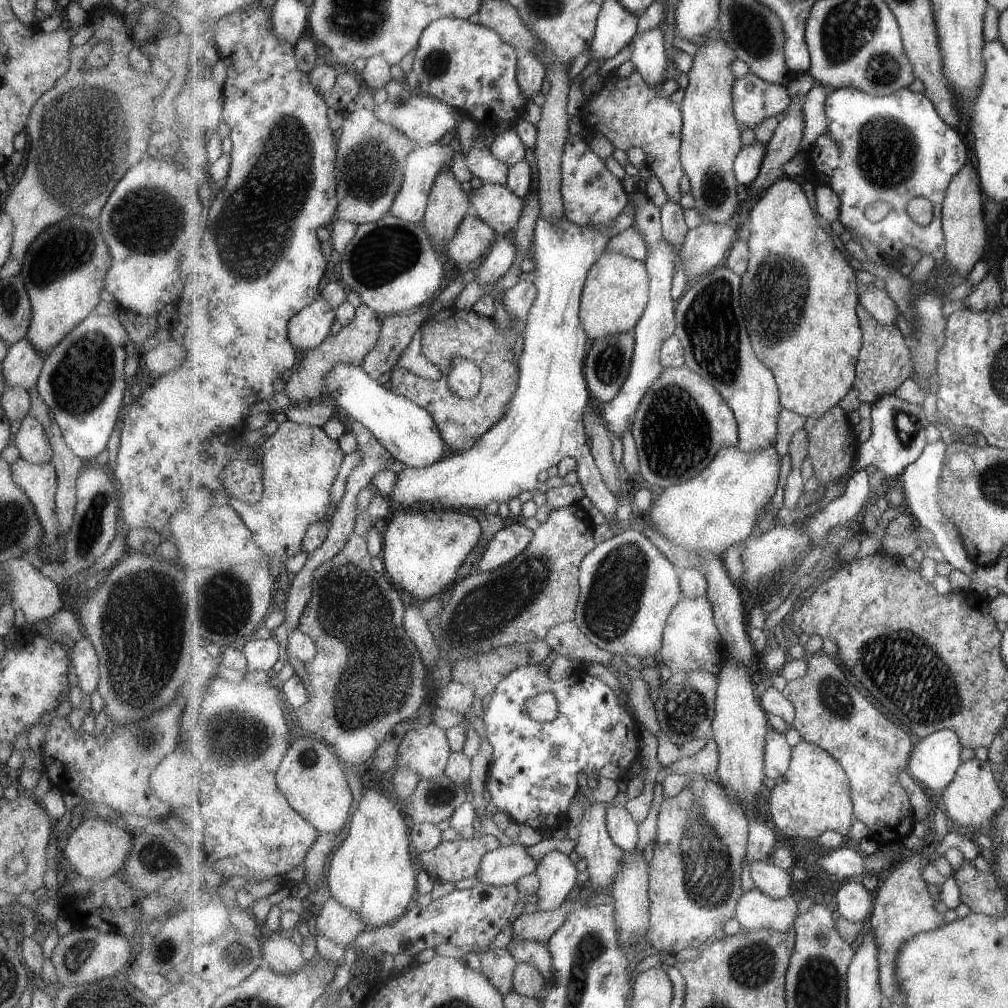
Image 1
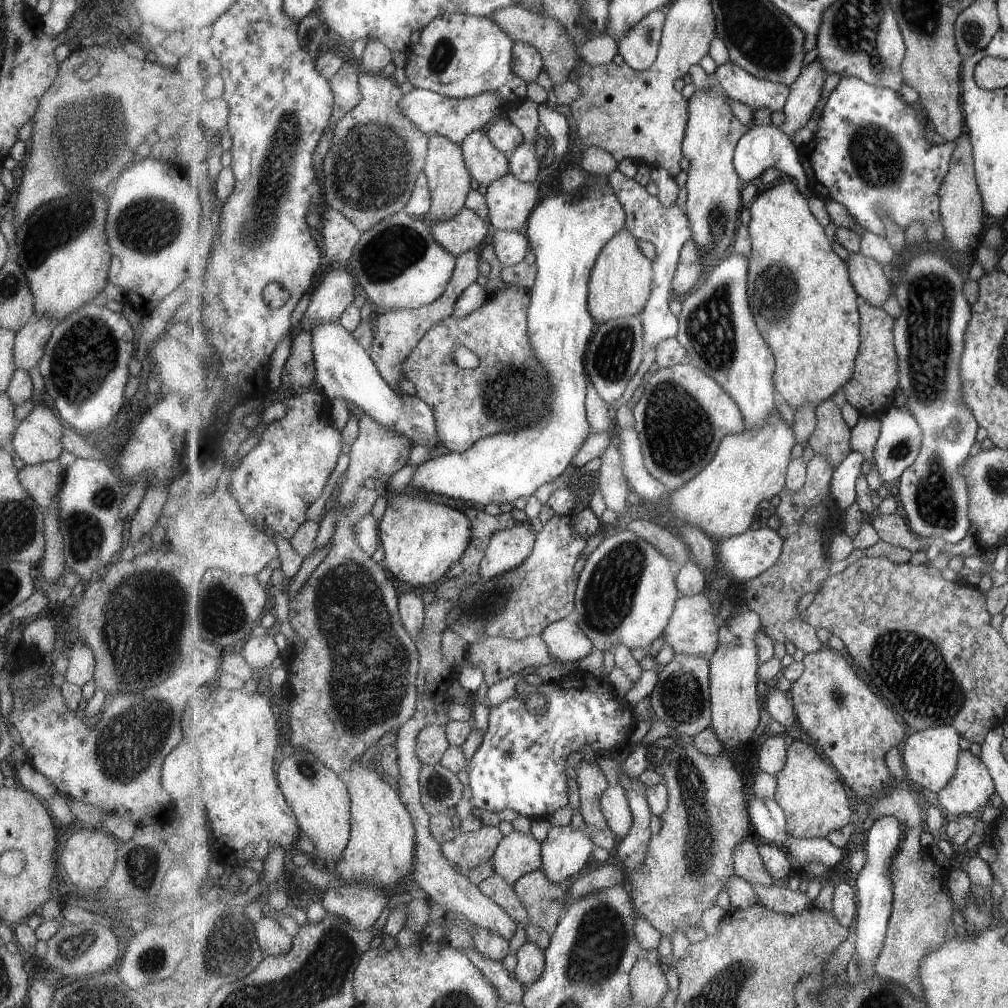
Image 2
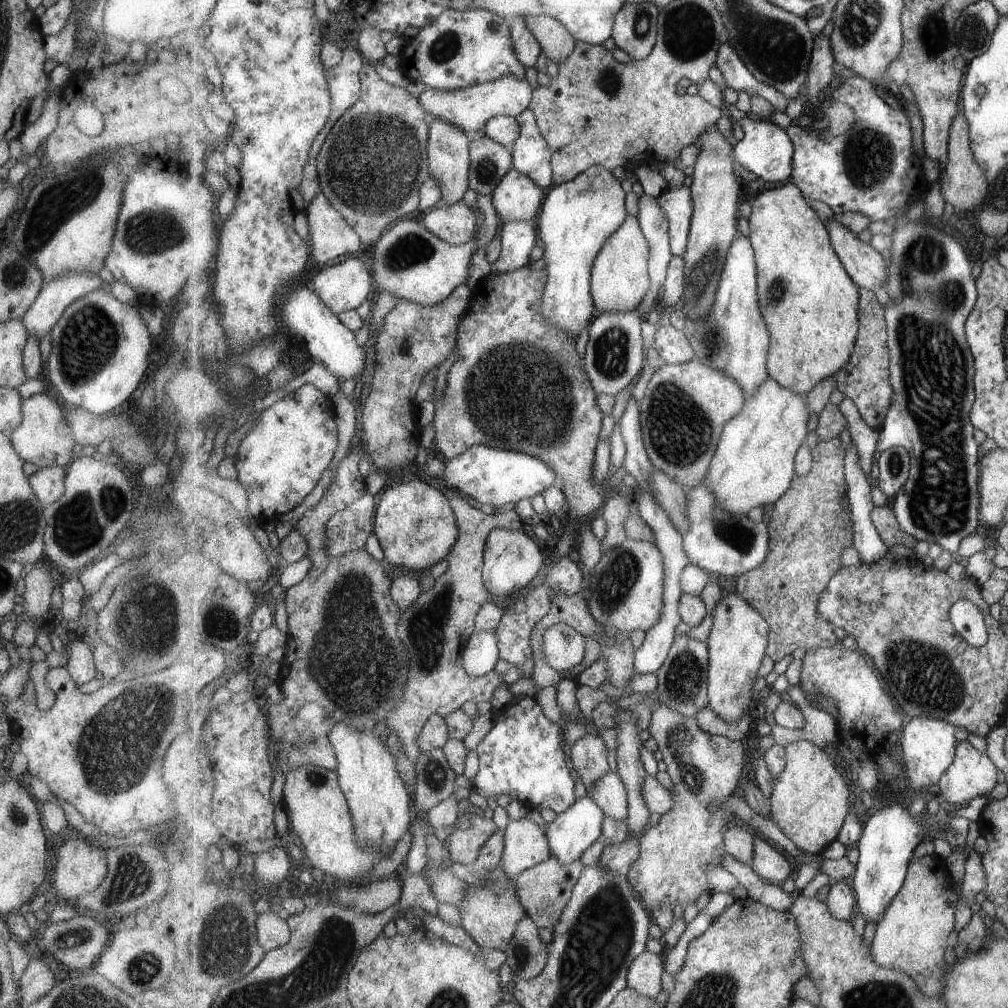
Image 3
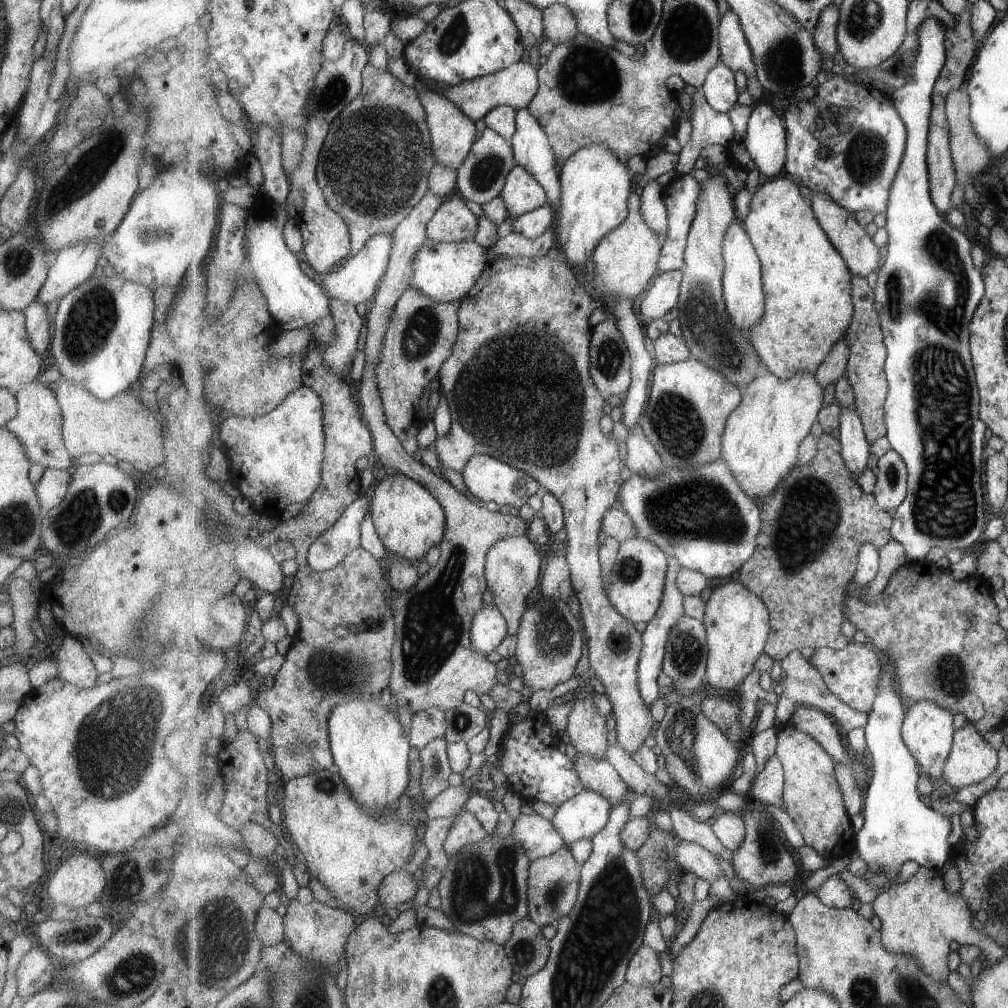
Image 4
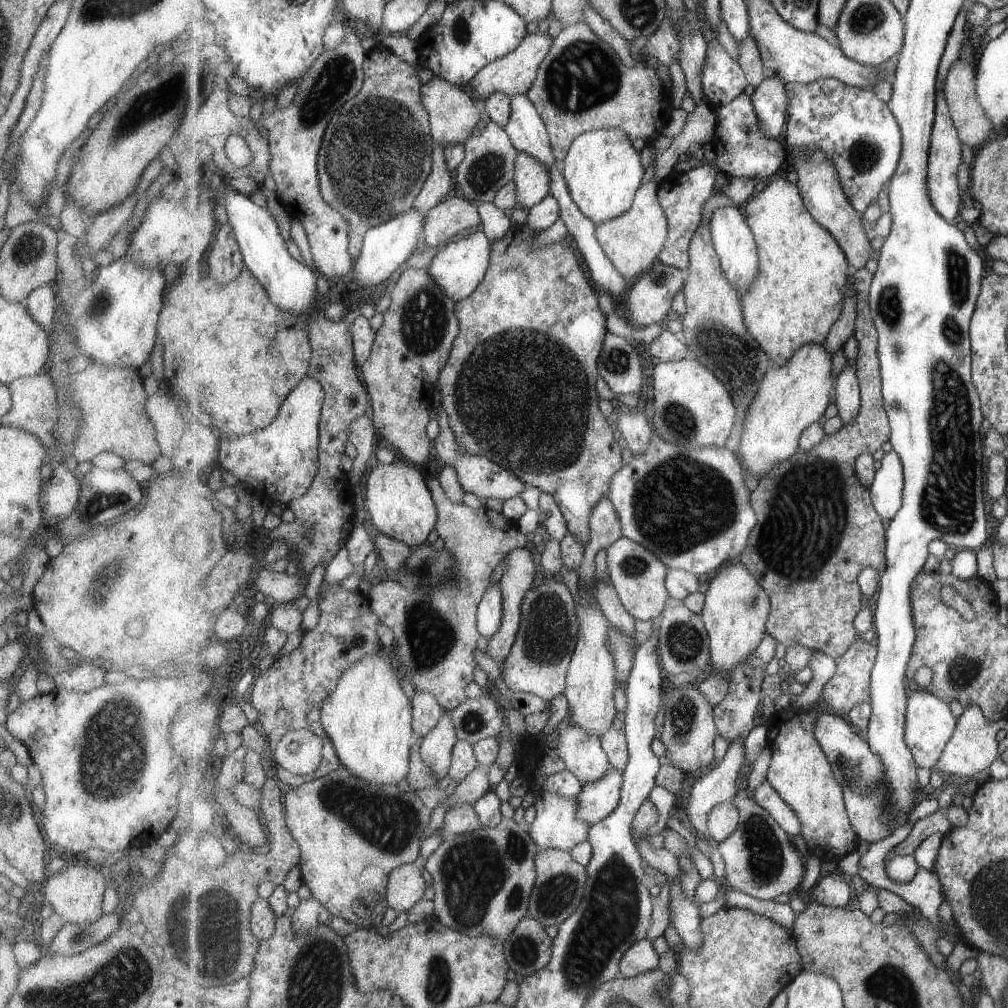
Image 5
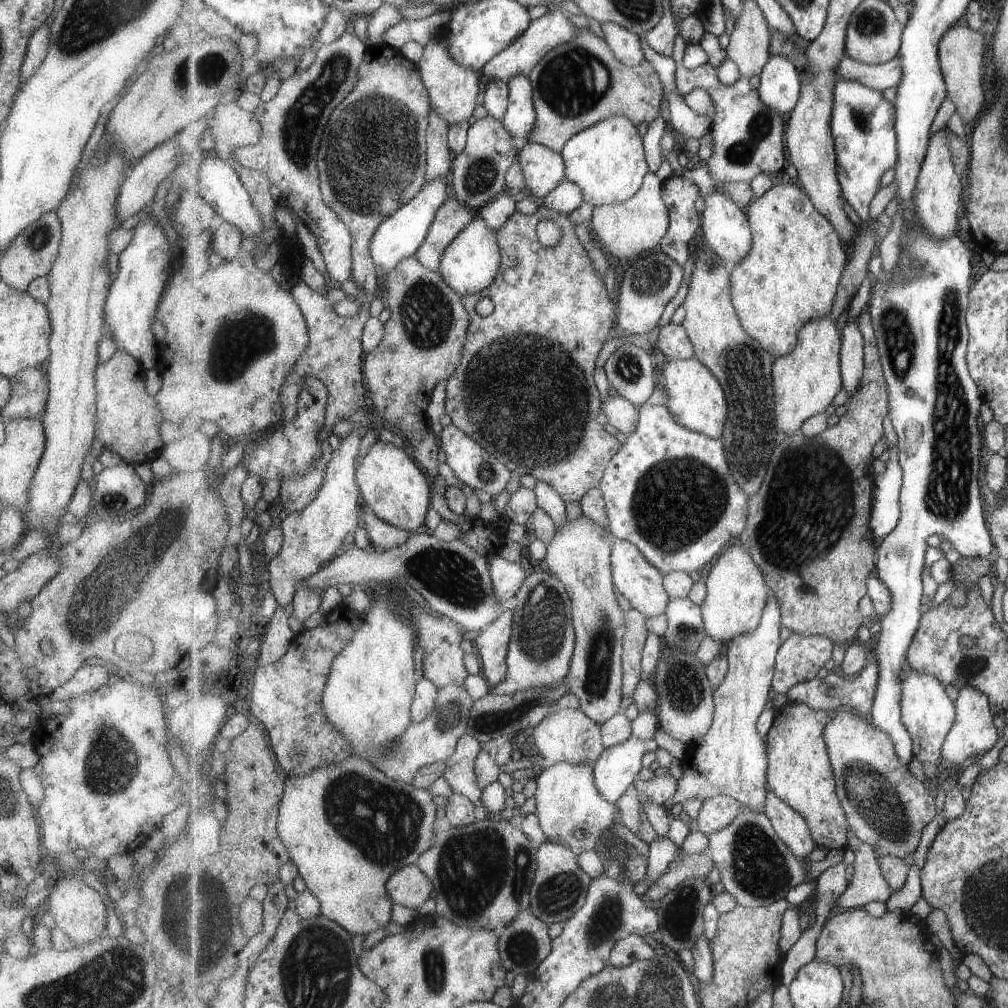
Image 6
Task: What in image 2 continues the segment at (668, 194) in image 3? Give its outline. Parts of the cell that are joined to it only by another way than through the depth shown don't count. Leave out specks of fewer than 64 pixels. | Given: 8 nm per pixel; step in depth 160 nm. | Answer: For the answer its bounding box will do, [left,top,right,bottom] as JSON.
[609,169,693,350]

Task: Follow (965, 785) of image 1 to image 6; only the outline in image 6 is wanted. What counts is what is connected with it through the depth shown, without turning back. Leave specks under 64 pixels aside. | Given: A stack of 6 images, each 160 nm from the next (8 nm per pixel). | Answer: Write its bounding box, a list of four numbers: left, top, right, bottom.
[942,686,997,764]

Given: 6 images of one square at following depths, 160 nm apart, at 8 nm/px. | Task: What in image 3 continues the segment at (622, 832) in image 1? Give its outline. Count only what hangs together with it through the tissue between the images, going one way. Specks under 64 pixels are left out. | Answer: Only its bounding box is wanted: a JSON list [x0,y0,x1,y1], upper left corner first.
[591,772,630,820]

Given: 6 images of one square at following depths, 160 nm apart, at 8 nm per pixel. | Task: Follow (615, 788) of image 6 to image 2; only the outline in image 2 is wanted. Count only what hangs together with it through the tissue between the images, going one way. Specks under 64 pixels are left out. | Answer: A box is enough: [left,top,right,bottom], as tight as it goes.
[541,825,597,883]

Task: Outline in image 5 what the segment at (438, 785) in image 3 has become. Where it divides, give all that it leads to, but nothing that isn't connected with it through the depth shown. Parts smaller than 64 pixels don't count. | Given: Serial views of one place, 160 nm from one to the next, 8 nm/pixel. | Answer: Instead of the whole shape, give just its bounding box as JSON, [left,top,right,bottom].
[415,710,460,780]

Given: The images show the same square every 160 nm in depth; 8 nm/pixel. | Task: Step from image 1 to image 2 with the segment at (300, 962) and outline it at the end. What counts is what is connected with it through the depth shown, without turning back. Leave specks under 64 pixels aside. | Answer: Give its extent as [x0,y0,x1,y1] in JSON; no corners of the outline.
[256,918,294,957]

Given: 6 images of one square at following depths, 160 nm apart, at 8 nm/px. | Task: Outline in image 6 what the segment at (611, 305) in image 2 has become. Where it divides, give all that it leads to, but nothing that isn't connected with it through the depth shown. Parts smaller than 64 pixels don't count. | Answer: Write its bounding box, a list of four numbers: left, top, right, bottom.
[593,171,671,261]

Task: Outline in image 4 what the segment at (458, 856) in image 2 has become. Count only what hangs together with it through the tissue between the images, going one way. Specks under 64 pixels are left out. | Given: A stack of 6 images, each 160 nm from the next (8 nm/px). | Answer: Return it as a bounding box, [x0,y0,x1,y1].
[445,809,488,856]

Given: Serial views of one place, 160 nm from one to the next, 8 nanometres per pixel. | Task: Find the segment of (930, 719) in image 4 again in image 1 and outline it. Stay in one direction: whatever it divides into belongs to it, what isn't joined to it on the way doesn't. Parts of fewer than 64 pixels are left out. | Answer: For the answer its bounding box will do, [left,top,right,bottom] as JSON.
[908,729,963,800]

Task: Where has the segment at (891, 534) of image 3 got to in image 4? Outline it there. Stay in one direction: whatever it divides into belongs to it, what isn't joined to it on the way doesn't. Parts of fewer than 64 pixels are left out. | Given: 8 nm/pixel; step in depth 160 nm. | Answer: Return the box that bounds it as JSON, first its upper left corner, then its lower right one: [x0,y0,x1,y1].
[736,432,893,661]

